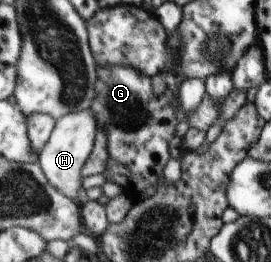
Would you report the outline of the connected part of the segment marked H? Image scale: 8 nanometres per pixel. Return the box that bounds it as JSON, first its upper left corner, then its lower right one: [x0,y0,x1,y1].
[40,108,99,201]

